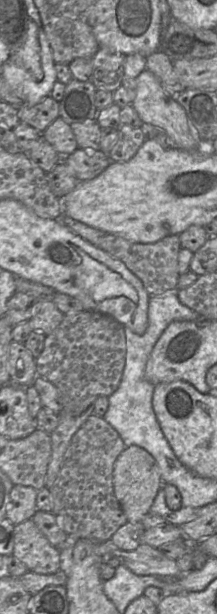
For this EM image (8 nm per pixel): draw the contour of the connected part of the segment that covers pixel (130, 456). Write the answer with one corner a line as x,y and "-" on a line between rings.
140,446
125,447
113,469
114,494
130,523
141,523
150,512
154,499
162,488
159,467
154,457

